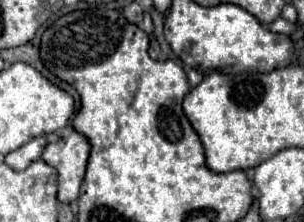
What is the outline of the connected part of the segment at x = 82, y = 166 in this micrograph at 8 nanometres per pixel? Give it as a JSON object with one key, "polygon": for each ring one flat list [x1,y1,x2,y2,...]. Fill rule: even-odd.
{"polygon":[[77,131,45,147,41,159,59,171,59,201,73,203,79,197,79,187,85,177,89,151,89,139]]}

